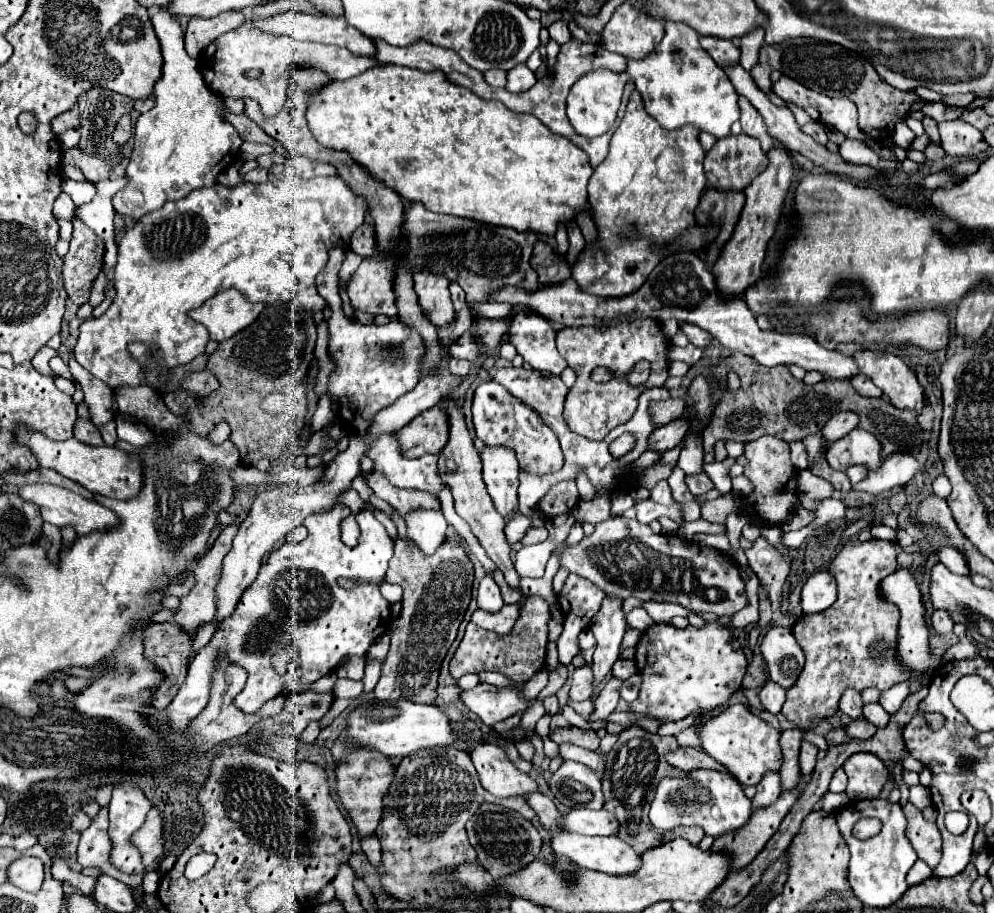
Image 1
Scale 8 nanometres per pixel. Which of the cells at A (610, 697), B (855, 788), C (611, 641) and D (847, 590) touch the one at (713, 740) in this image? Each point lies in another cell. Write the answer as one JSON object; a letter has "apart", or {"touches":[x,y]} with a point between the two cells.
{"A":"apart","B":"apart","C":"apart","D":{"touches":[781,751]}}

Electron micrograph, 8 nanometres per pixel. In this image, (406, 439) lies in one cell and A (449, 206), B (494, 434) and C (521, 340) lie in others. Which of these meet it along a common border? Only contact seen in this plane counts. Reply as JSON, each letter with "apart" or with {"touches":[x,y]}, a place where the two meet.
{"A":"apart","B":"apart","C":"apart"}

